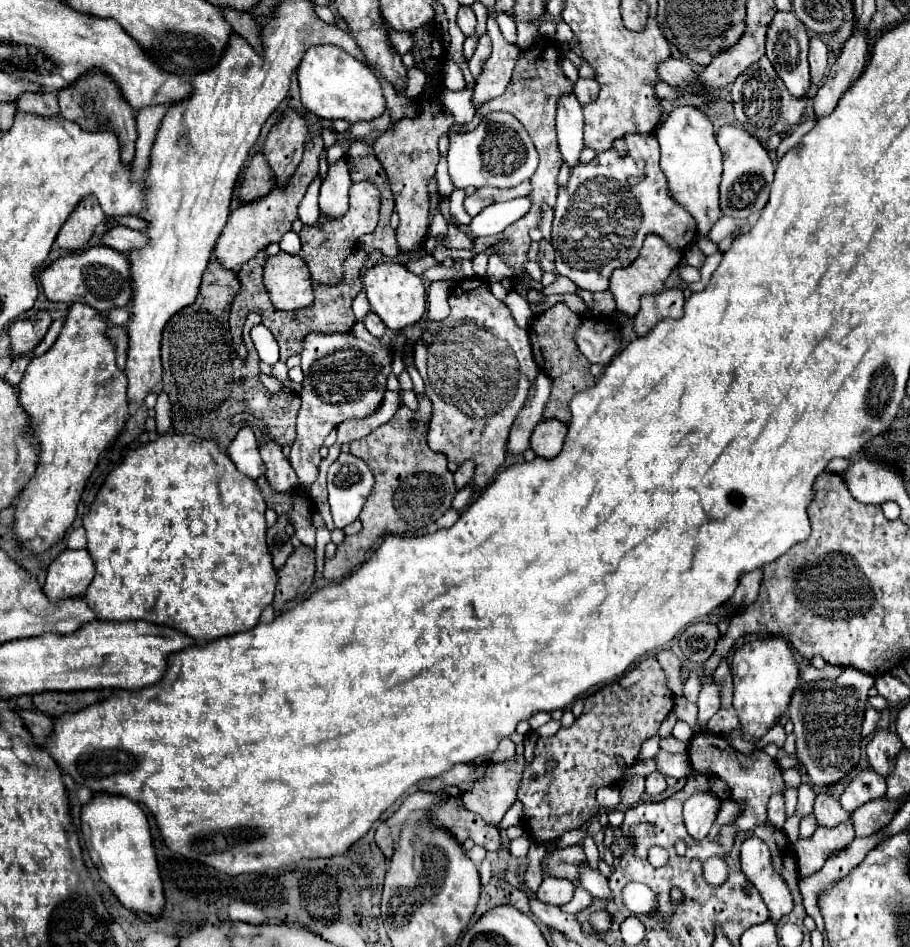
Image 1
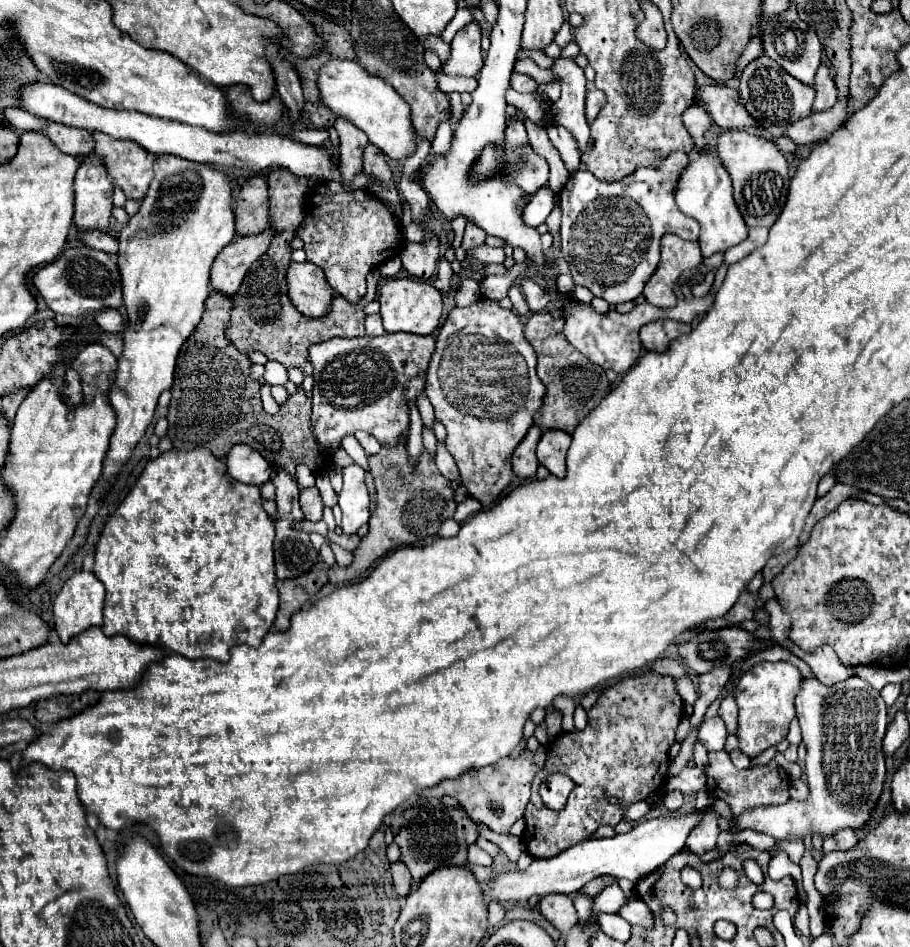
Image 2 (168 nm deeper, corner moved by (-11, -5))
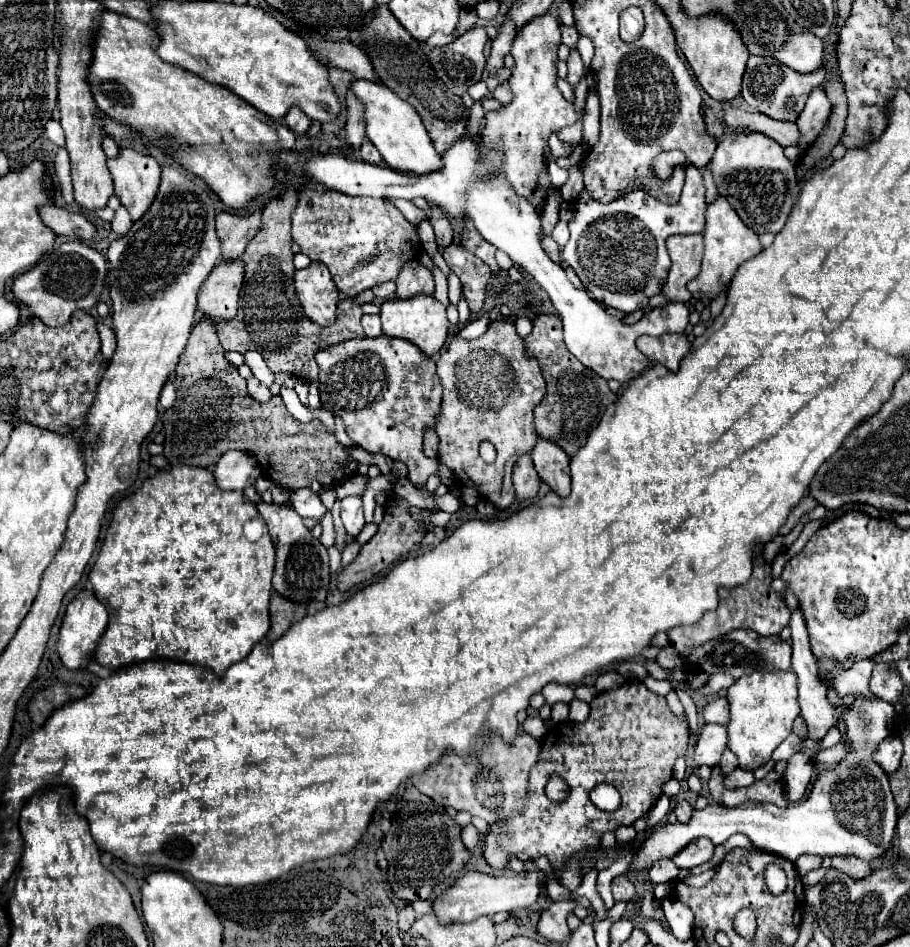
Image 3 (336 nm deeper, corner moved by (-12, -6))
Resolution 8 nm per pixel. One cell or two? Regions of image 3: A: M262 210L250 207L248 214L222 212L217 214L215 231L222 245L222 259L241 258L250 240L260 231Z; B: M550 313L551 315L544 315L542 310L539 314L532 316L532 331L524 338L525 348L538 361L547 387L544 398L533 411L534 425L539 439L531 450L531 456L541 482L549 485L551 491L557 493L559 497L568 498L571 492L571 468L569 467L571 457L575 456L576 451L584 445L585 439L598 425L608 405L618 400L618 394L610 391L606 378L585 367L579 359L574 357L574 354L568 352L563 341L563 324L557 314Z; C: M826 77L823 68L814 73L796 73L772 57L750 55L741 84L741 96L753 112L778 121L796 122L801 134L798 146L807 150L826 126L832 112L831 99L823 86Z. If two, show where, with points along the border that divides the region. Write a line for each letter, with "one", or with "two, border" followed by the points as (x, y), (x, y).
A: one
B: two, border (539, 437), (541, 436), (556, 443), (570, 457)
C: two, border (822, 86), (816, 86), (809, 93), (796, 121)

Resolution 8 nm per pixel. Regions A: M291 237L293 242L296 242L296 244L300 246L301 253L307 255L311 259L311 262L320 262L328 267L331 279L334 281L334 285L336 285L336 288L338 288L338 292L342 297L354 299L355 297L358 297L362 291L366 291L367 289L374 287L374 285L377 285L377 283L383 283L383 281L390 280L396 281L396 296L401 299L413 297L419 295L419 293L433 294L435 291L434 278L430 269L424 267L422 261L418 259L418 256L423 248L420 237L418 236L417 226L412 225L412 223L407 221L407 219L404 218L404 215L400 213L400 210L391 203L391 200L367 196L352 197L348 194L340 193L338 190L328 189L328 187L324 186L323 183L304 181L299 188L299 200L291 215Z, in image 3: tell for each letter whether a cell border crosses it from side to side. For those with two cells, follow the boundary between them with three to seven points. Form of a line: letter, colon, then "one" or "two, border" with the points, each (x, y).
A: two, border (417, 258), (408, 259), (402, 264), (396, 275), (396, 280)

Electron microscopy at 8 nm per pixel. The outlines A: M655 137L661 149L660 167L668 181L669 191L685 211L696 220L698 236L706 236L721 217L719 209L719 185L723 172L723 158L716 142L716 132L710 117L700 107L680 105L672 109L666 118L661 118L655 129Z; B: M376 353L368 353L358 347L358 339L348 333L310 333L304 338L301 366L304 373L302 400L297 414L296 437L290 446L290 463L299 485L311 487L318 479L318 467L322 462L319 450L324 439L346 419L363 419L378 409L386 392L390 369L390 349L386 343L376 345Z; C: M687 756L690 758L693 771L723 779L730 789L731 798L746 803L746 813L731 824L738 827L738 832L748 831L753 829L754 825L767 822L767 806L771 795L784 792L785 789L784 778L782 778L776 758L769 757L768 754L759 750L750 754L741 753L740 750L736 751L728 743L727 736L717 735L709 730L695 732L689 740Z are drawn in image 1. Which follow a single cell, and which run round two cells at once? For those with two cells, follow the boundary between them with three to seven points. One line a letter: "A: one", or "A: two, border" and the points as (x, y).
A: one
B: one
C: one

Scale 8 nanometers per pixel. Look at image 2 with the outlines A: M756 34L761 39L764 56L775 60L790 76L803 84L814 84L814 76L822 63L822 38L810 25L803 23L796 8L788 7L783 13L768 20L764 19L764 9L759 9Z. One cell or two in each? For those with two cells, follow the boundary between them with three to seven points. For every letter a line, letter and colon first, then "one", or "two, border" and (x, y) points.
A: one

